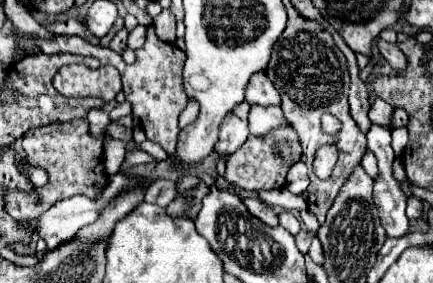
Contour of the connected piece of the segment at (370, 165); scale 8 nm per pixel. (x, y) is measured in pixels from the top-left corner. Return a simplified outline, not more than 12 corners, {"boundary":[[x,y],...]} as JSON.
{"boundary":[[372,152],[362,158],[362,168],[372,180],[378,178],[378,164]]}

